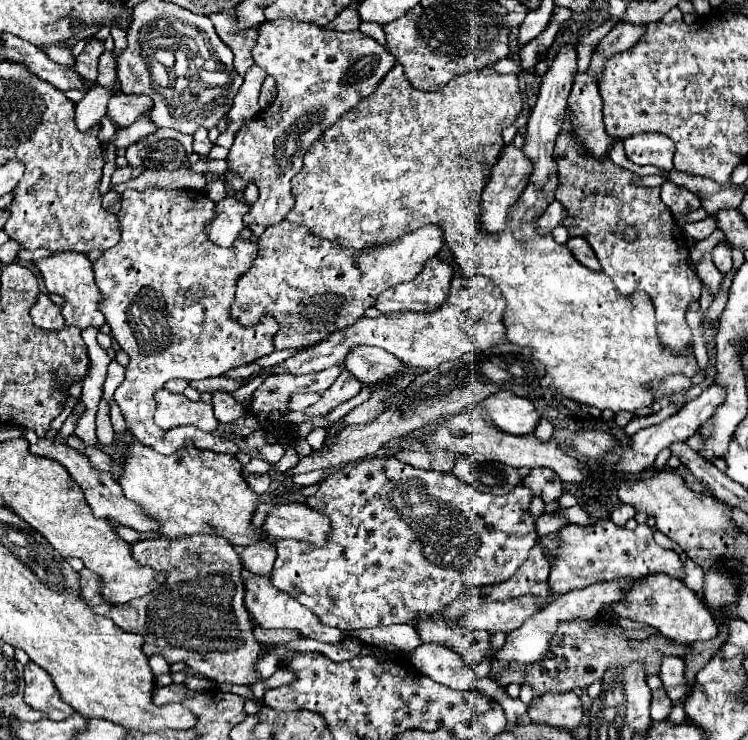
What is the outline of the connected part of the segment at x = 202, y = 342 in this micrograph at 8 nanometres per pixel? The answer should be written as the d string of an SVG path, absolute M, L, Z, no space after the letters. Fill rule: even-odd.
M149 188L143 192L125 190L121 194L121 210L117 212L121 240L111 250L105 250L97 262L93 262L95 282L103 294L101 312L111 328L111 338L121 346L121 350L129 356L129 364L125 366L125 380L115 390L115 400L121 408L125 424L129 432L145 446L157 450L159 454L173 454L183 448L185 440L195 442L197 448L213 450L221 454L235 456L239 446L223 438L221 434L207 434L195 426L179 426L175 430L163 430L155 426L155 390L163 388L167 380L183 378L183 380L201 380L211 376L221 376L231 368L251 364L261 356L267 356L275 350L273 336L279 332L279 324L271 314L263 314L259 326L239 326L231 318L231 304L235 296L237 278L241 278L255 258L257 246L242 238L233 246L221 248L207 240L205 224L213 218L213 206L205 192L197 190L159 190Z

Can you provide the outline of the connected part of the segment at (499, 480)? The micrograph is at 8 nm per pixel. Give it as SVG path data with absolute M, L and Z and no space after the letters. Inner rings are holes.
M457 456L451 472L465 484L471 484L479 492L507 494L521 484L523 476L517 468L503 466L497 462L473 462L471 458Z

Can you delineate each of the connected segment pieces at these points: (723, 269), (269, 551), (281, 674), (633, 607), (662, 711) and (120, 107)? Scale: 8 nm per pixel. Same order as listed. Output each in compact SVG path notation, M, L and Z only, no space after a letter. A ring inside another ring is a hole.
M719 244L719 246L715 246L713 250L711 250L711 256L713 256L713 260L715 260L715 266L719 268L719 272L721 274L727 274L729 270L731 270L731 250L727 248L727 246L723 246L723 244Z
M259 540L259 542L243 548L243 552L241 552L241 562L243 562L243 566L245 566L249 572L259 574L259 576L271 574L271 568L273 568L275 558L277 558L275 544L269 542L269 540Z
M278 669L270 679L251 686L251 690L255 692L257 698L263 698L266 690L275 688L281 685L287 685L295 679L295 674L288 669Z
M653 574L645 582L637 582L631 590L627 590L623 602L613 604L611 608L617 616L649 624L663 636L683 644L693 644L697 640L711 640L719 632L705 604L681 580L667 578L667 574Z
M647 676L647 684L653 692L653 720L665 720L671 714L673 702L667 698L667 692L663 690L663 682L659 682L659 676Z
M115 94L109 98L107 114L119 126L131 126L137 118L151 110L151 98L147 94Z

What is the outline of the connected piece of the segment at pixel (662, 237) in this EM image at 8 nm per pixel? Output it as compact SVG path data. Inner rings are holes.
M569 132L559 134L553 158L559 174L555 200L567 208L563 226L571 236L581 236L591 244L603 272L615 282L621 294L643 290L651 296L657 312L659 340L673 352L685 352L691 340L685 314L689 304L699 300L701 284L695 272L687 266L689 246L685 234L661 202L660 187L635 185L635 174L619 168L611 160L593 160L579 154ZM627 226L635 226L639 230L637 240L631 244L623 240L623 230Z

